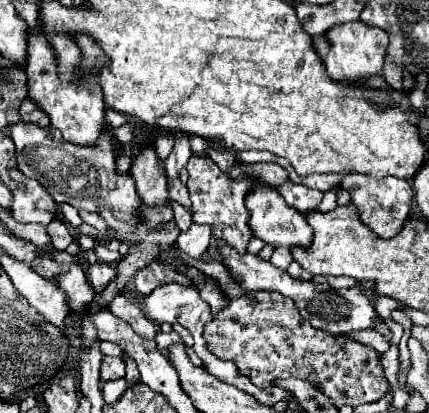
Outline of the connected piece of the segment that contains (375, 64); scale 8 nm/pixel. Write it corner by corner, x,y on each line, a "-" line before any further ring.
358,19
352,23
330,27
326,33
326,39
330,43
330,51
324,57
324,67
334,81
356,81
362,77
382,75
384,55
386,55
386,47
388,47
386,31
382,31
374,25
366,25

